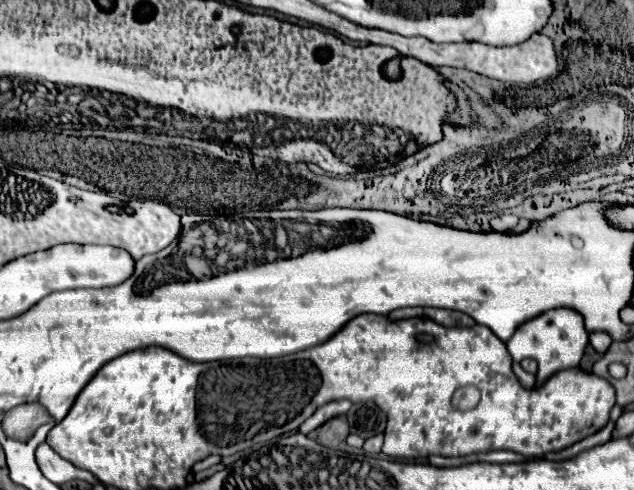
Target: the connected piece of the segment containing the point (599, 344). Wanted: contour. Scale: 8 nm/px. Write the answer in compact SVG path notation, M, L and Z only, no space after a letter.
M594 333L594 335L590 335L590 343L598 353L606 353L608 347L612 345L612 339L606 333Z

